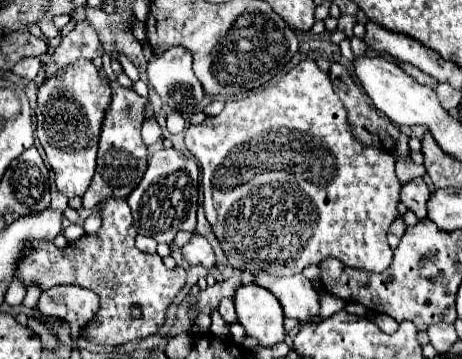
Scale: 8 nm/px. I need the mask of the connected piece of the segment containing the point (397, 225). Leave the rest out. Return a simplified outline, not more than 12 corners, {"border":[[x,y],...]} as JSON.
{"border":[[397,218],[389,228],[389,244],[393,250],[407,230],[403,218]]}

